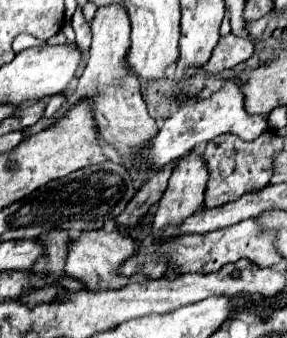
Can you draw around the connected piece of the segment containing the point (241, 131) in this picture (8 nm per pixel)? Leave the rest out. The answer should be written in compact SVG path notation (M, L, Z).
M238 77L236 79L224 79L222 87L218 91L214 91L212 95L198 97L196 101L190 99L186 105L182 105L178 109L178 113L174 113L172 117L168 117L164 121L162 129L152 139L148 151L142 155L142 159L148 161L152 167L164 167L172 159L188 153L192 147L196 147L200 143L208 143L222 133L232 133L244 141L252 141L252 139L260 137L270 127L268 119L262 115L250 115L244 109L244 93L242 93L244 79L240 79L240 81L238 81Z

